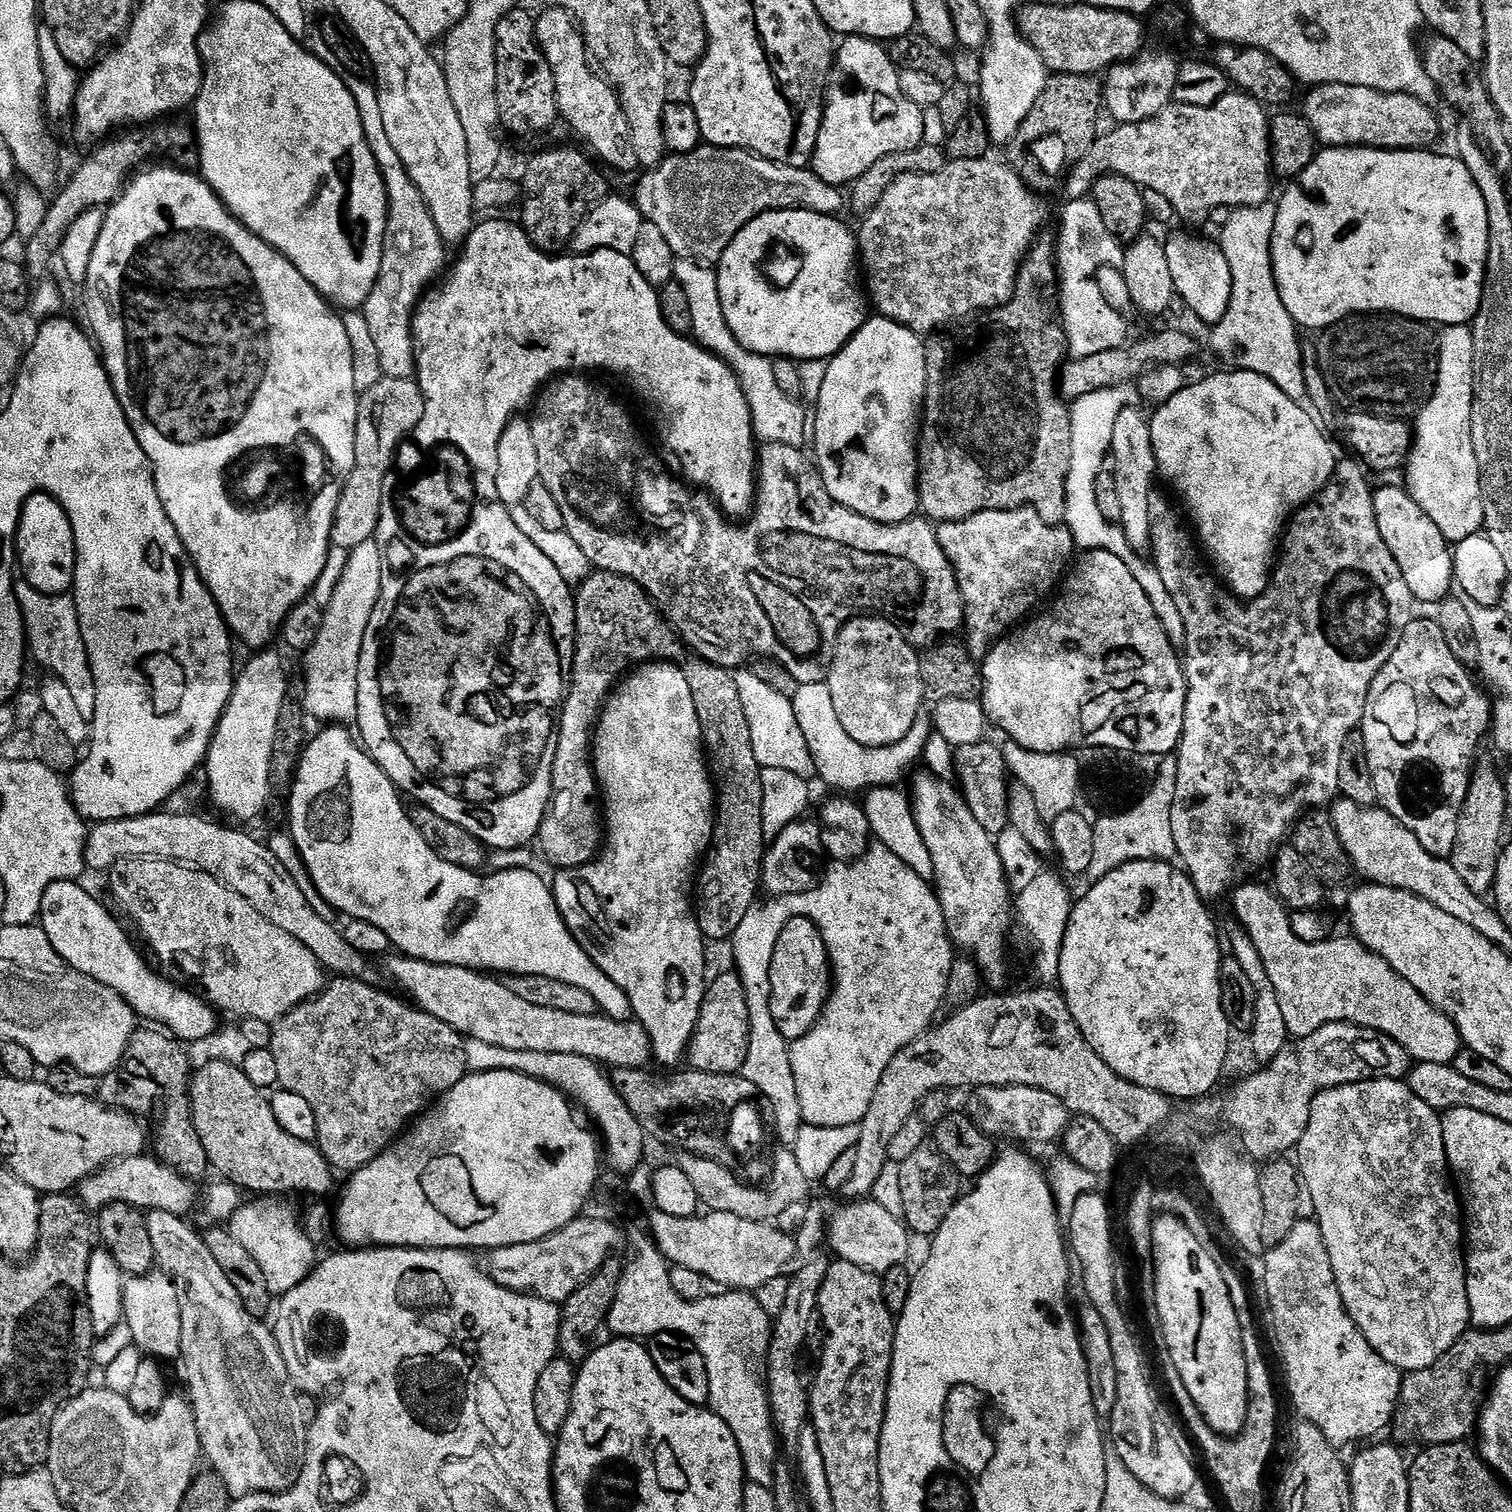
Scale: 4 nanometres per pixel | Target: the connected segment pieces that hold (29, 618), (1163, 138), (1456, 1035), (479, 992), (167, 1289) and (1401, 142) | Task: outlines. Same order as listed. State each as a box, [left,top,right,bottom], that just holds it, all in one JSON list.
[[14,578,96,721],[1062,90,1272,224],[1230,883,1462,1063],[387,954,653,1069],[102,1274,182,1397],[1302,84,1440,150]]

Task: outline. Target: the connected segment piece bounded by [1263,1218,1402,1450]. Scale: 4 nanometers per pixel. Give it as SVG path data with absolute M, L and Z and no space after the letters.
M1315 1219L1297 1220L1294 1230L1290 1230L1285 1240L1274 1246L1263 1260L1264 1292L1268 1295L1268 1308L1272 1311L1272 1332L1276 1335L1276 1348L1284 1363L1288 1392L1292 1395L1292 1404L1300 1415L1299 1419L1318 1426L1318 1430L1322 1430L1330 1443L1340 1450L1344 1450L1347 1444L1359 1445L1379 1437L1376 1435L1393 1423L1396 1405L1400 1403L1402 1373L1374 1351L1370 1342L1362 1338L1358 1326L1354 1326L1342 1302L1342 1294L1338 1294L1334 1266L1330 1266L1330 1254Z

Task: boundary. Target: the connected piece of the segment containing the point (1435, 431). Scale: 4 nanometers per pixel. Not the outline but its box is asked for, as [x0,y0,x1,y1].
[1406,330,1484,542]

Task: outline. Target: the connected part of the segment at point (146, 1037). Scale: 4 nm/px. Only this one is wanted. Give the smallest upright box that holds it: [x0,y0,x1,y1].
[46,1026,210,1182]

